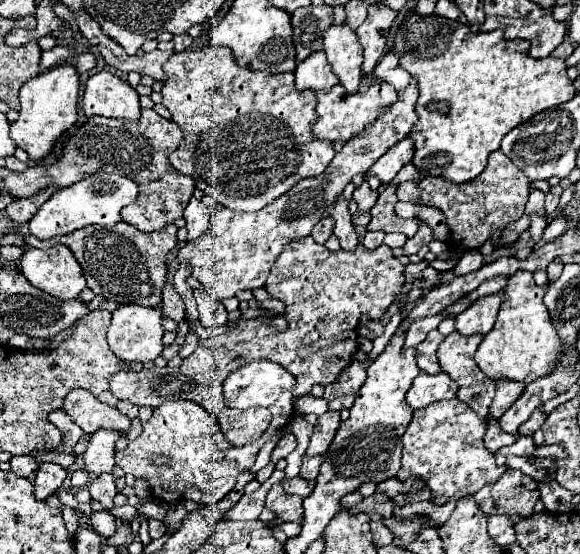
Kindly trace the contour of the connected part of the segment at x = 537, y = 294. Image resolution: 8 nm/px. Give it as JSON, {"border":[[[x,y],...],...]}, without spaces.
{"border":[[[516,271],[506,285],[506,301],[500,307],[494,329],[484,335],[474,361],[494,381],[522,381],[532,383],[534,379],[550,375],[558,367],[562,355],[562,341],[550,321],[546,305],[542,303],[546,287],[538,287],[528,271]]]}

